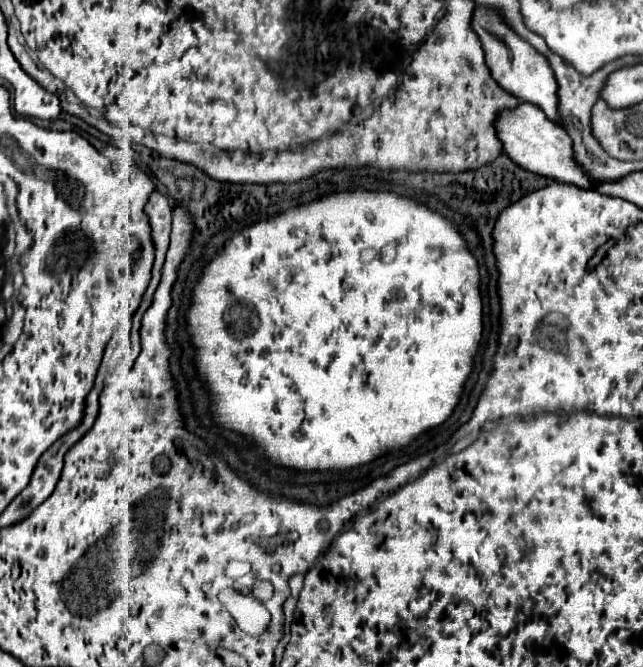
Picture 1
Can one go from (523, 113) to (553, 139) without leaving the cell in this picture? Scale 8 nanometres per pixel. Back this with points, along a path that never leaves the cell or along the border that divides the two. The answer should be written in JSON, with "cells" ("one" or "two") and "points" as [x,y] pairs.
{"cells":"one","points":[[539,123]]}

